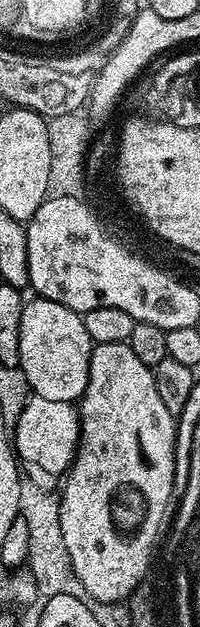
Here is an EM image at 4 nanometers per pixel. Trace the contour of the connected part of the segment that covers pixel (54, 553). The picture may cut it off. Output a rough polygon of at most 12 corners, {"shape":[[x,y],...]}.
{"shape":[[21,481],[26,570],[41,599],[76,594],[59,497]]}

